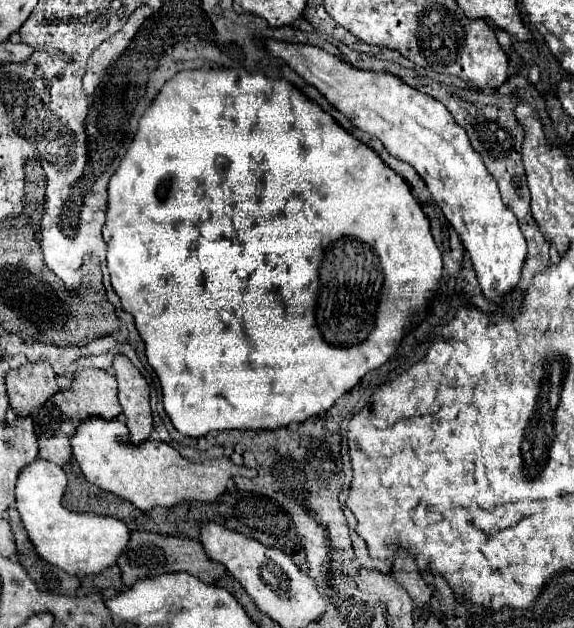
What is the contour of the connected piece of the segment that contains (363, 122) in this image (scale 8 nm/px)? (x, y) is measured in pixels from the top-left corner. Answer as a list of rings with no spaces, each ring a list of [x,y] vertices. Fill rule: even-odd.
[[[267,41],[265,47],[307,83],[317,87],[355,127],[377,137],[393,157],[409,163],[421,175],[433,201],[441,207],[469,253],[481,291],[489,301],[499,303],[517,289],[527,257],[525,237],[517,217],[503,205],[497,181],[485,169],[479,153],[473,151],[465,129],[453,121],[443,103],[401,83],[391,73],[355,69],[313,45]]]

